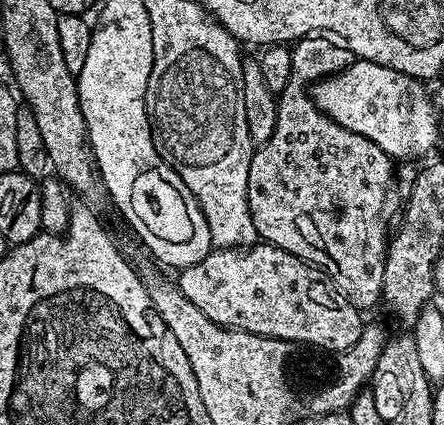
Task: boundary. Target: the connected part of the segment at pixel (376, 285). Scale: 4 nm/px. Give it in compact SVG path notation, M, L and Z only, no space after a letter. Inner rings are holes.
M314 98L283 99L278 100L277 126L273 129L273 137L269 141L258 144L254 148L251 164L249 165L249 213L253 213L255 234L264 243L272 243L282 251L293 253L297 258L305 260L312 267L319 268L330 278L334 279L339 292L344 295L354 307L366 309L383 297L383 278L385 277L385 261L387 260L387 244L389 231L387 223L383 220L383 206L387 203L387 190L393 187L393 159L384 153L369 137L361 137L361 133L353 133L332 121L326 113L315 104Z

